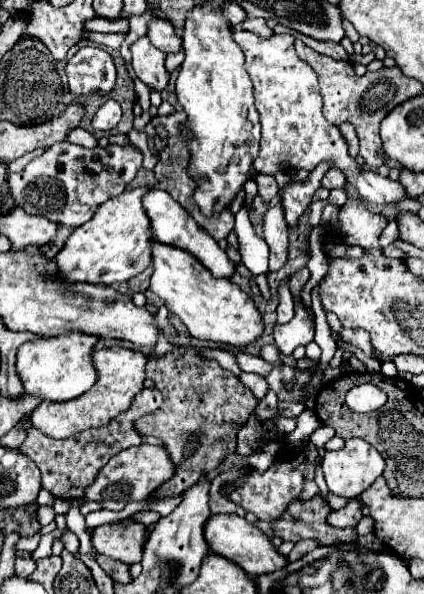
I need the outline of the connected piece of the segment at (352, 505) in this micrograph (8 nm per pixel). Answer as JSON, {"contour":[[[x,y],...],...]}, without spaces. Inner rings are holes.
{"contour":[[[350,501],[344,509],[332,511],[330,517],[328,517],[328,523],[334,525],[334,527],[356,527],[360,519],[362,519],[360,503],[358,501]]]}

